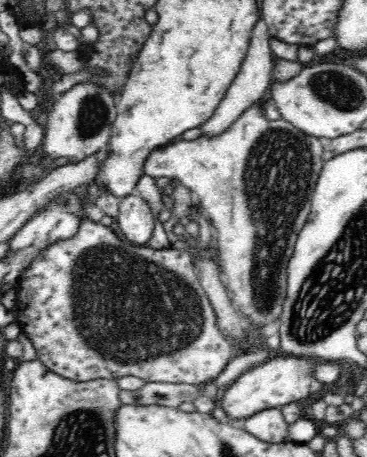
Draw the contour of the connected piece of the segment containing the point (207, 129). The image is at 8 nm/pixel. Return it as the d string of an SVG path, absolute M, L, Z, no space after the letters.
M260 20L254 27L254 33L252 33L252 39L250 39L250 47L248 47L248 55L246 55L242 62L240 72L236 75L234 82L225 93L214 115L201 125L202 134L216 135L216 133L222 133L224 129L228 129L238 119L238 115L244 109L248 109L256 101L267 99L266 92L268 92L274 80L273 68L276 60L269 47L270 37L266 23Z

